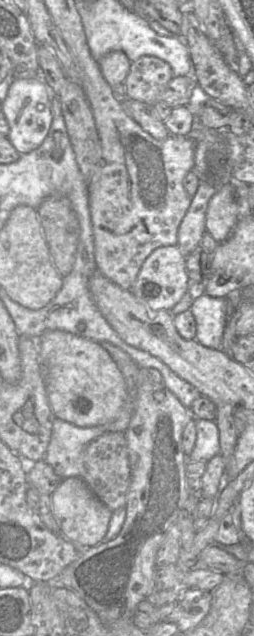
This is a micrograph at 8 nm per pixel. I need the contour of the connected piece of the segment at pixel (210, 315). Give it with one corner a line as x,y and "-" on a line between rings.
208,294
193,299
190,308
196,321
195,340
211,349
221,349
224,330
230,316
230,301

